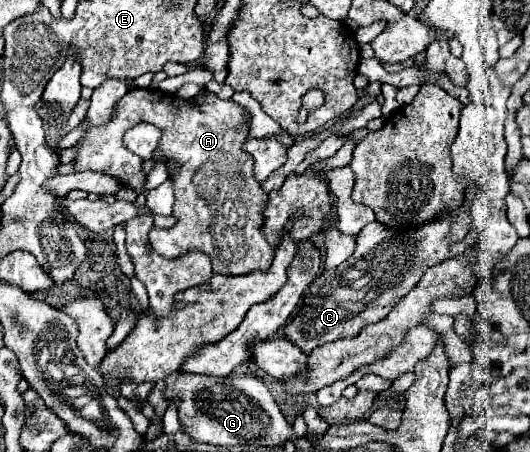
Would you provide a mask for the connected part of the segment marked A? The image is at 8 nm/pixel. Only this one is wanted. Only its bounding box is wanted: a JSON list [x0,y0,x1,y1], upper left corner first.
[76,88,274,276]

